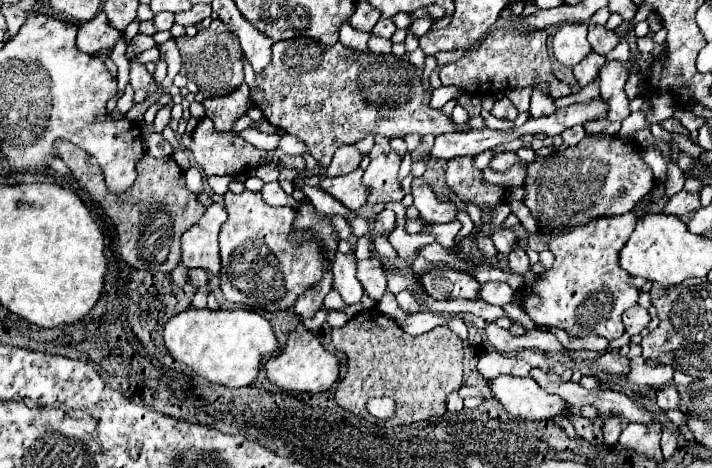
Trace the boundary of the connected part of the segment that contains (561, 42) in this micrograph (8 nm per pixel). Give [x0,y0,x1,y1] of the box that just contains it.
[552,24,590,66]

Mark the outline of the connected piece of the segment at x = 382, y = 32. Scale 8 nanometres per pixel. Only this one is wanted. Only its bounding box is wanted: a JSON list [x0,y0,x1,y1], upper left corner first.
[372,20,396,38]

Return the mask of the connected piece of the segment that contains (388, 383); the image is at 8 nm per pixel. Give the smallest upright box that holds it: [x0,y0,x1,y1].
[332,308,464,420]

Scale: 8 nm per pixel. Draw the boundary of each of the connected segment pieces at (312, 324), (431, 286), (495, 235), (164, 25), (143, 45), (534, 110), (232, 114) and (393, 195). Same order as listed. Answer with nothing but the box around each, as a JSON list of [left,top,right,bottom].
[[303,309,330,330],[418,266,480,300],[490,228,516,256],[154,12,174,30],[126,33,157,60],[530,88,556,118],[202,82,252,132],[364,144,404,204]]

